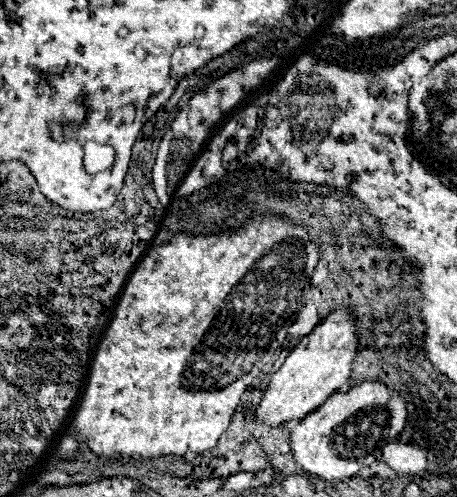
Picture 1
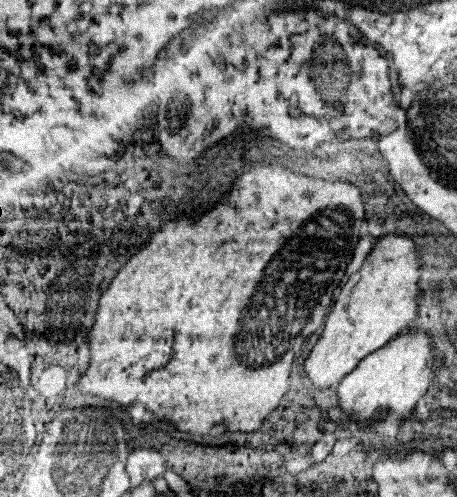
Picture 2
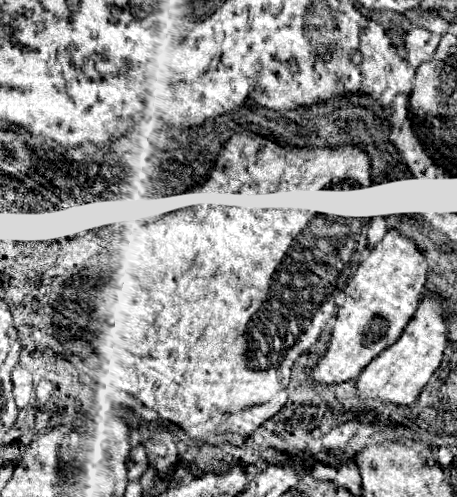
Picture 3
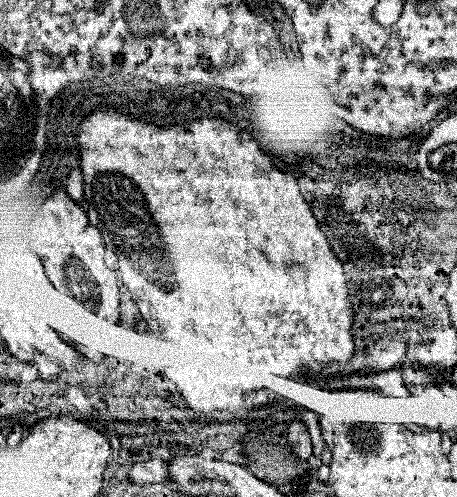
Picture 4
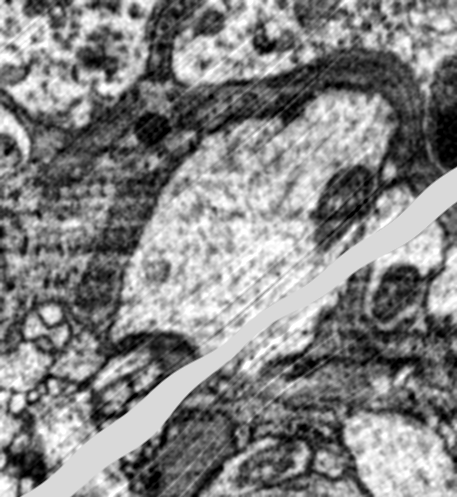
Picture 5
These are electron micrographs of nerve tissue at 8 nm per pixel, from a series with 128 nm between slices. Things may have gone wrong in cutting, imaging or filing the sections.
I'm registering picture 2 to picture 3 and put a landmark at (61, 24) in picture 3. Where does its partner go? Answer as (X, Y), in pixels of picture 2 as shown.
(57, 46)

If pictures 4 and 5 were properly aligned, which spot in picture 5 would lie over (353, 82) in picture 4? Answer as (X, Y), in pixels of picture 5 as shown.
(99, 82)

